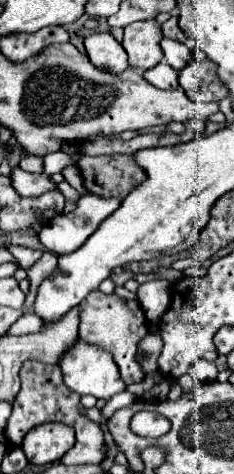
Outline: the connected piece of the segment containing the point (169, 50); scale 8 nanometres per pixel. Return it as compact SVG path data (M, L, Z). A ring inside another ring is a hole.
M164 38L162 40L162 50L164 50L164 58L166 62L174 68L174 70L182 70L190 60L192 60L192 52L186 44Z

